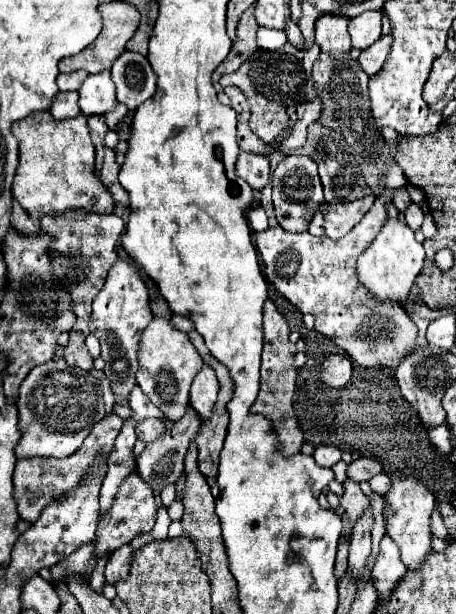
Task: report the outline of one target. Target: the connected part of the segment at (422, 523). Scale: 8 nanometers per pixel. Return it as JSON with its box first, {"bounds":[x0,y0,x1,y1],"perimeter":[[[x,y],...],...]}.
{"bounds":[384,473,434,569],"perimeter":[[[392,473],[390,475],[390,491],[384,497],[386,503],[386,513],[384,513],[384,525],[386,525],[386,533],[394,539],[394,543],[400,547],[402,553],[402,563],[408,569],[416,569],[420,567],[420,561],[424,561],[424,557],[428,555],[428,551],[432,549],[430,545],[430,513],[434,507],[434,493],[416,477],[412,475],[402,475],[402,473]]]}

